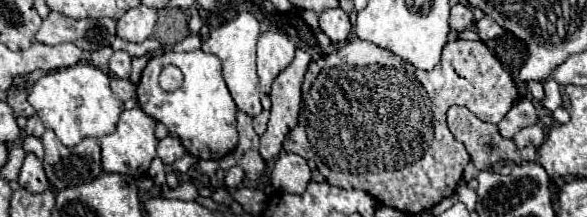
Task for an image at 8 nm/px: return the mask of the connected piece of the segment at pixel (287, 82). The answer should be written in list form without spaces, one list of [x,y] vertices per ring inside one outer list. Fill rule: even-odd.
[[[297,47],[295,59],[291,61],[291,65],[285,67],[273,81],[273,87],[271,87],[271,93],[269,93],[271,103],[273,103],[271,117],[269,117],[269,123],[267,123],[267,131],[261,135],[261,149],[259,149],[259,153],[261,153],[261,157],[265,161],[269,161],[269,159],[279,155],[281,143],[285,141],[287,133],[297,127],[297,115],[299,115],[299,109],[301,109],[301,81],[303,81],[303,75],[307,71],[309,61],[311,61],[311,53],[301,49],[301,47]]]

